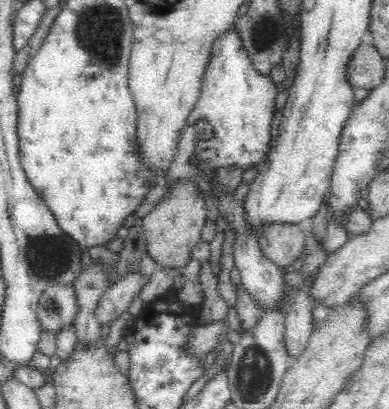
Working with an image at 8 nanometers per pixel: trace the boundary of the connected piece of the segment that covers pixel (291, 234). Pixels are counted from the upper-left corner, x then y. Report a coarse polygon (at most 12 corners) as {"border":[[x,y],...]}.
{"border":[[298,224],[258,229],[263,254],[284,269],[303,254]]}

